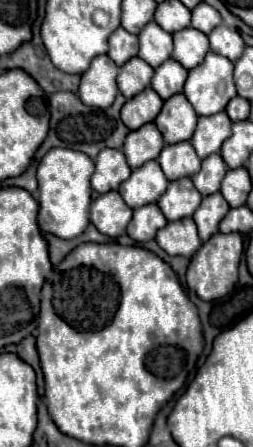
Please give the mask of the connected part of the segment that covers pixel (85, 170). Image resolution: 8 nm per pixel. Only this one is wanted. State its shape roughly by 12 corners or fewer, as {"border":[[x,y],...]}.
{"border":[[53,148],[39,162],[39,228],[75,238],[89,224],[95,166]]}

